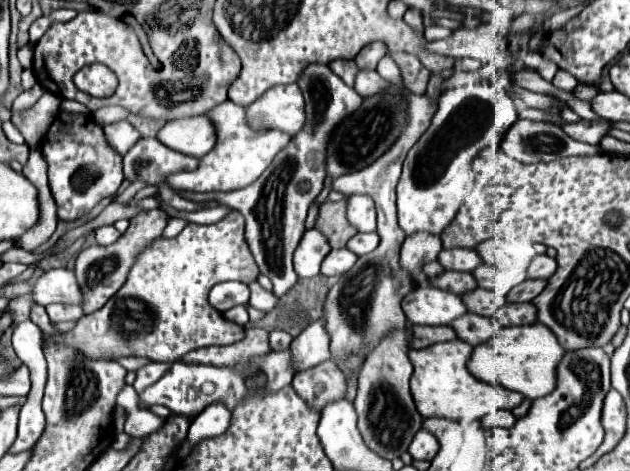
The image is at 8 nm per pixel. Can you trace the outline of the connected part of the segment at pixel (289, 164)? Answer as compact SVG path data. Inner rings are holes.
M325 63L307 65L299 79L299 89L305 95L305 111L309 123L301 129L285 151L277 153L271 167L263 171L263 175L245 189L229 191L229 193L196 193L178 190L177 193L194 202L215 200L239 211L245 217L245 239L247 245L259 265L259 271L267 275L273 283L273 293L283 297L289 289L299 281L293 269L293 253L305 233L305 217L313 199L321 193L325 181L325 139L329 139L329 131L361 105L361 95L349 85L343 83L339 75L335 75Z

